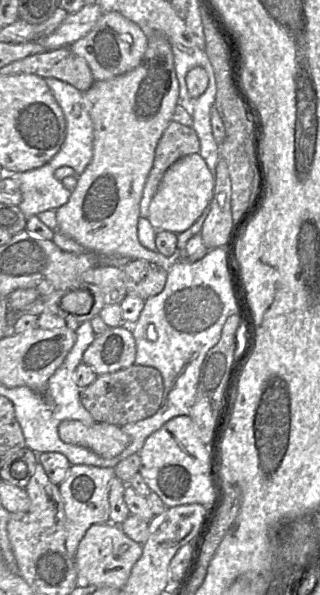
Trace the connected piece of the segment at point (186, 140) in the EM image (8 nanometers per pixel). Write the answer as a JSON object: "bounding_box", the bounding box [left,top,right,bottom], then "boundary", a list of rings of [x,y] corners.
{"bounding_box":[140,120,200,217],"boundary":[[[172,120],[155,150],[153,166],[145,182],[140,202],[140,217],[148,217],[150,203],[165,172],[180,158],[199,152],[200,142],[194,128]]]}

